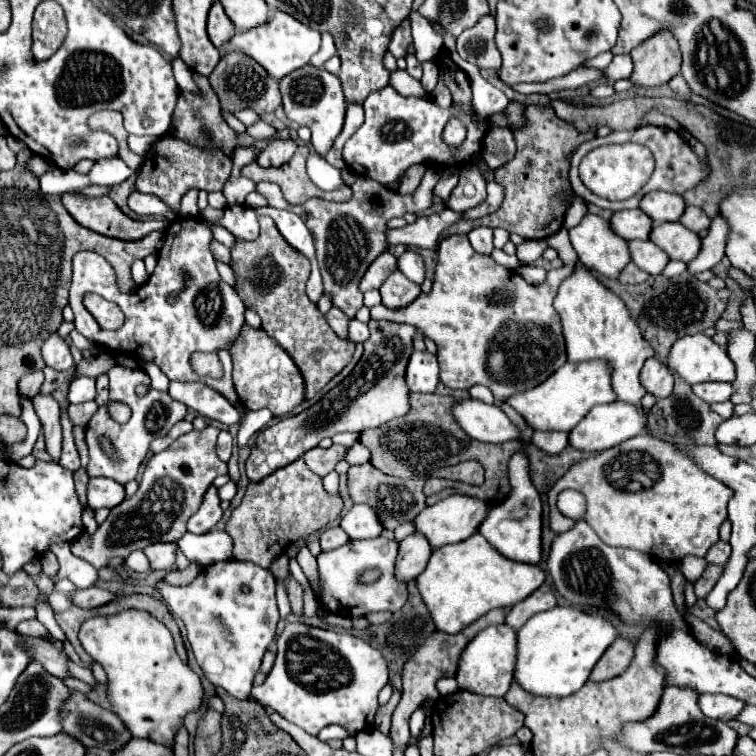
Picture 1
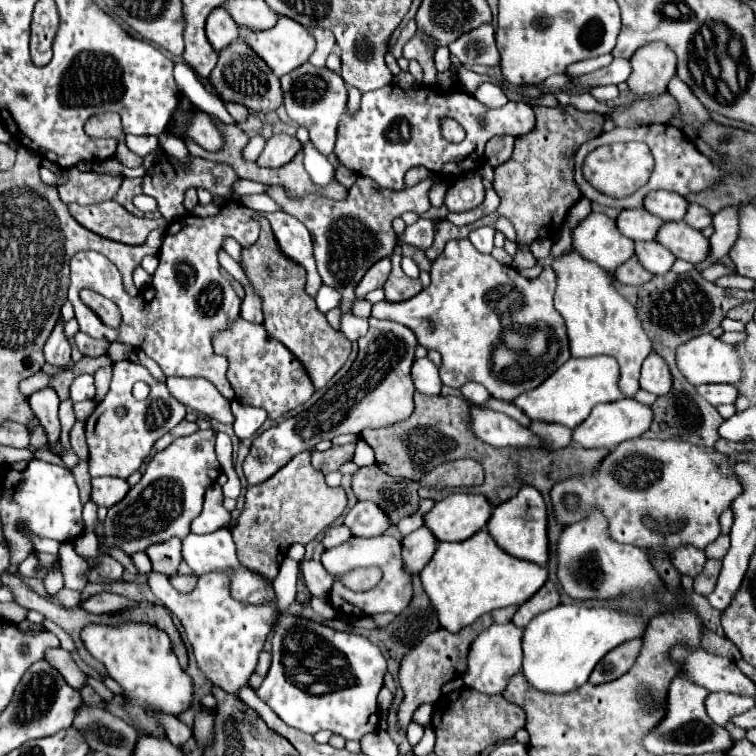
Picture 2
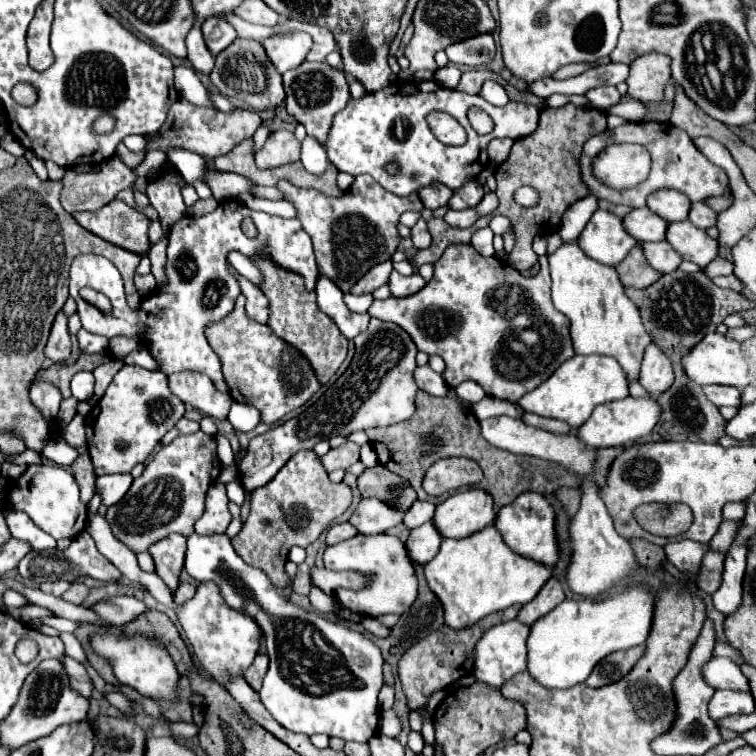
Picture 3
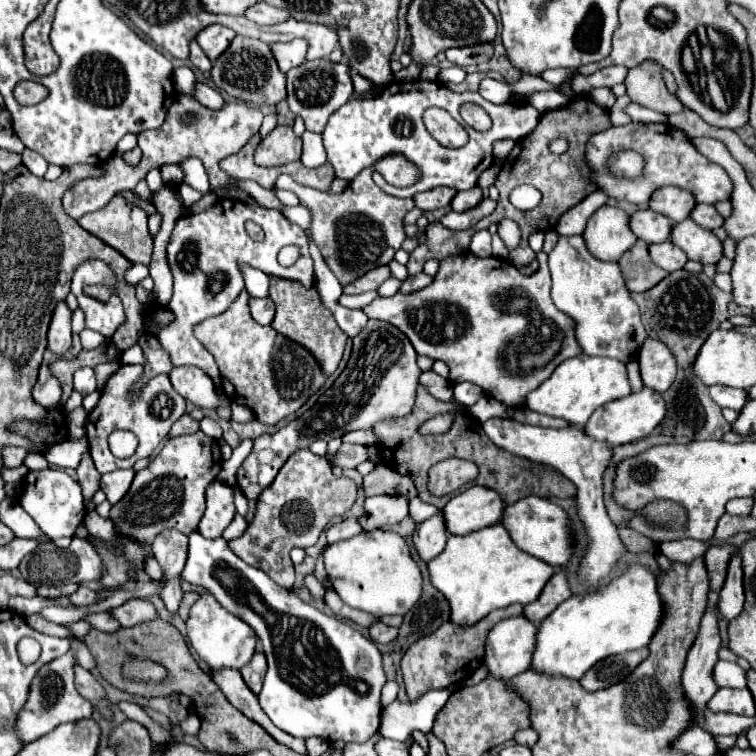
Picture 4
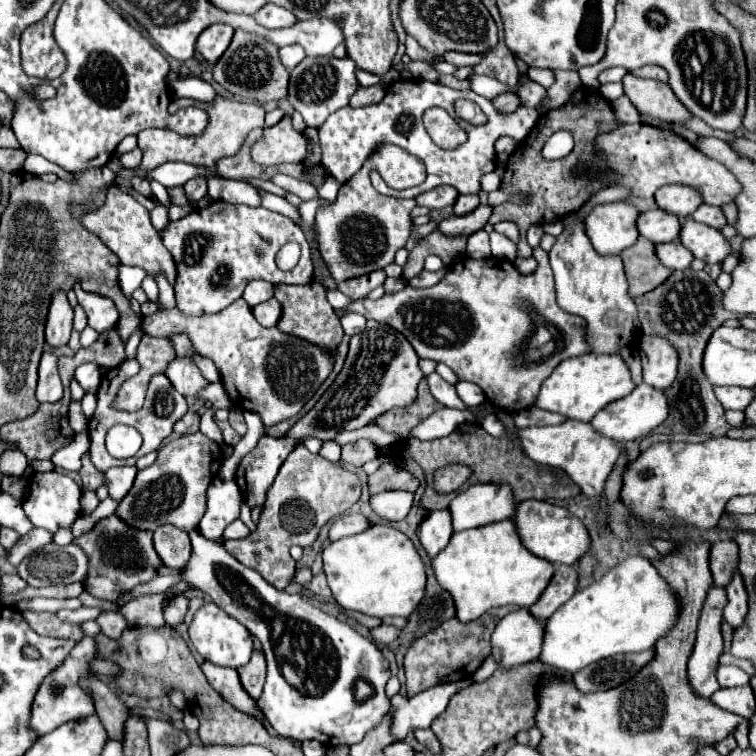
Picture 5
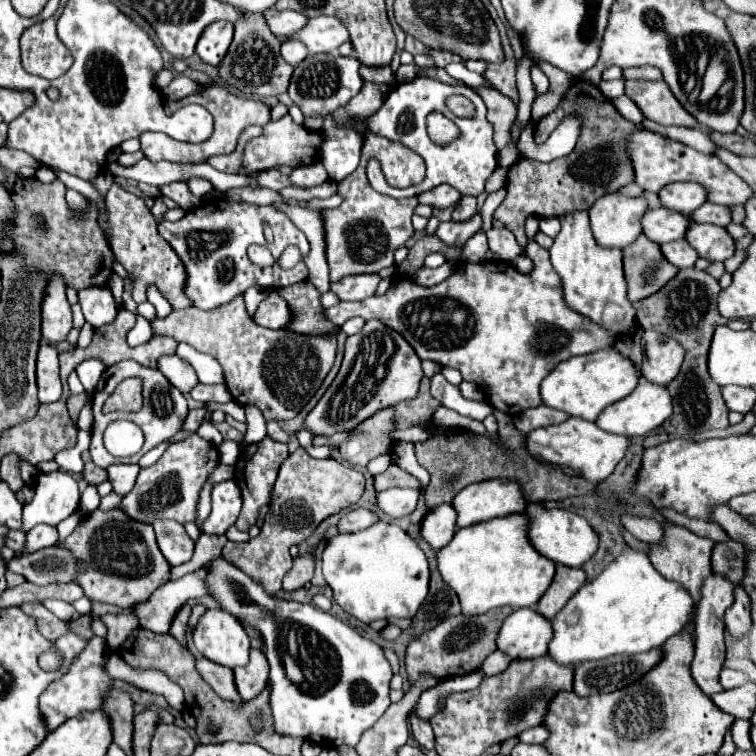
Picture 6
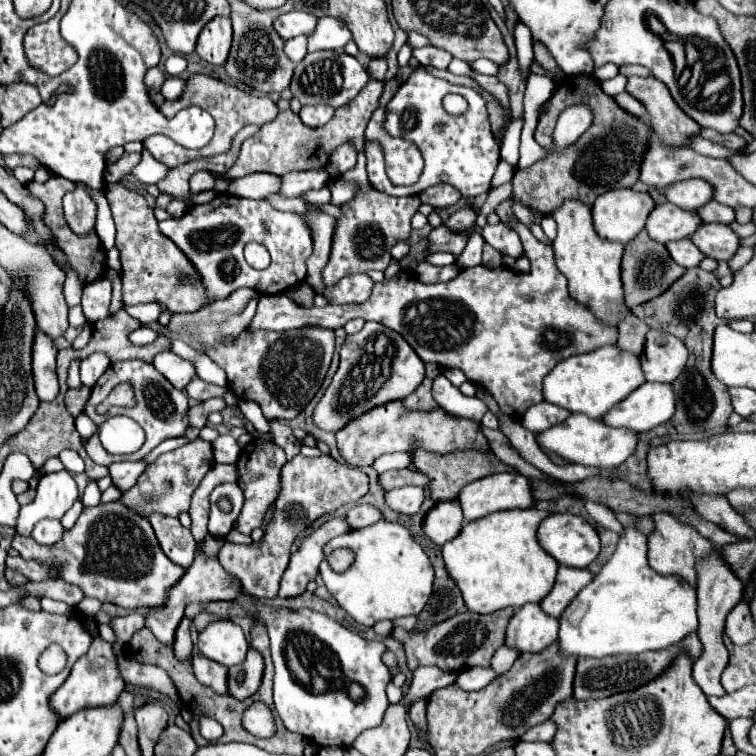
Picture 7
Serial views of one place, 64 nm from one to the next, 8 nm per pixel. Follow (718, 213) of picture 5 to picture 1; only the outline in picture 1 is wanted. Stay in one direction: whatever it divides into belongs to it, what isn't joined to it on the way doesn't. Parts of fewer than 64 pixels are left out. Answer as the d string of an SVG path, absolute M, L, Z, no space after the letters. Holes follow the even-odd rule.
M688 206L680 218L680 224L692 232L700 232L700 230L706 230L710 226L710 218L700 208Z

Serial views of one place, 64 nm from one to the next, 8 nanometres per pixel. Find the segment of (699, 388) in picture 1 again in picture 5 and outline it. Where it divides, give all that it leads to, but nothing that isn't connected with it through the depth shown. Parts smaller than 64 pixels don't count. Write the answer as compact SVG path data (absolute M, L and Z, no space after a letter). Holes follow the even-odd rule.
M714 386L714 394L720 400L720 404L724 408L730 408L730 410L744 410L752 402L752 398L754 398L754 392L748 390L748 388Z

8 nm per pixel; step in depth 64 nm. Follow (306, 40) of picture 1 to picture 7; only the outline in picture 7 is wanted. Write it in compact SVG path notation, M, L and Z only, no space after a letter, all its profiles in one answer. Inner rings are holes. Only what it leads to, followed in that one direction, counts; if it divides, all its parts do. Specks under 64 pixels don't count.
M296 36L296 38L288 40L288 42L284 42L284 52L294 64L298 64L308 54L308 50L306 50L306 36Z

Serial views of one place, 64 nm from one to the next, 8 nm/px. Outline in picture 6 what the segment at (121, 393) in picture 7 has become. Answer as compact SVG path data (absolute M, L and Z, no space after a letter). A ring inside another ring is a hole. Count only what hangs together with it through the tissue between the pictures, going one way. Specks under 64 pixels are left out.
M125 381L120 383L103 406L103 412L108 413L116 410L136 412L143 405L142 381Z

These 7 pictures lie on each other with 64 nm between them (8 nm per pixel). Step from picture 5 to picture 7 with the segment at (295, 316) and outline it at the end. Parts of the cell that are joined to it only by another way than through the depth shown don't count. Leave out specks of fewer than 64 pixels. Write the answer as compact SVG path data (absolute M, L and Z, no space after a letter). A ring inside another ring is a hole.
M302 282L302 286L298 284L298 286L288 288L288 290L286 290L286 296L292 298L292 302L296 302L296 304L300 304L300 306L304 306L304 308L312 308L312 306L314 306L314 296L316 296L316 292L314 292L314 288L312 288L308 282Z

